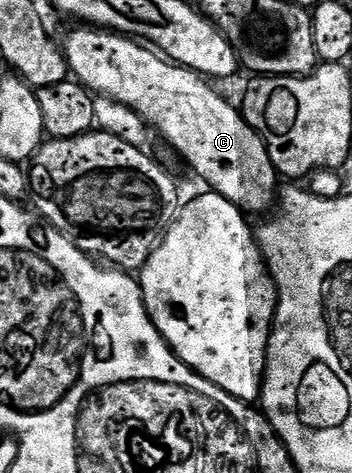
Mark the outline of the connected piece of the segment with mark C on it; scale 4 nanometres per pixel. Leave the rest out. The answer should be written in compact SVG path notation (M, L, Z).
M76 26L72 33L68 36L68 41L63 41L62 47L64 50L64 57L68 60L68 67L71 75L75 77L79 83L83 84L89 92L93 94L99 94L101 96L109 96L114 98L118 102L122 102L126 106L130 106L130 110L134 110L141 118L144 119L144 123L155 127L158 131L164 135L164 140L205 180L207 187L213 192L217 192L222 198L226 198L230 202L234 202L234 206L238 206L240 211L245 214L251 214L251 212L264 212L268 207L275 205L278 200L278 187L276 188L276 180L278 181L278 173L275 166L272 164L272 159L268 153L268 148L264 144L264 140L256 133L252 127L247 124L243 118L241 109L236 108L227 100L224 96L219 96L214 89L213 85L209 83L205 77L201 76L199 72L191 72L188 68L183 68L180 64L174 64L171 60L165 58L161 53L153 50L149 45L130 36L121 36L118 32L109 32L107 28L97 28L95 26Z

